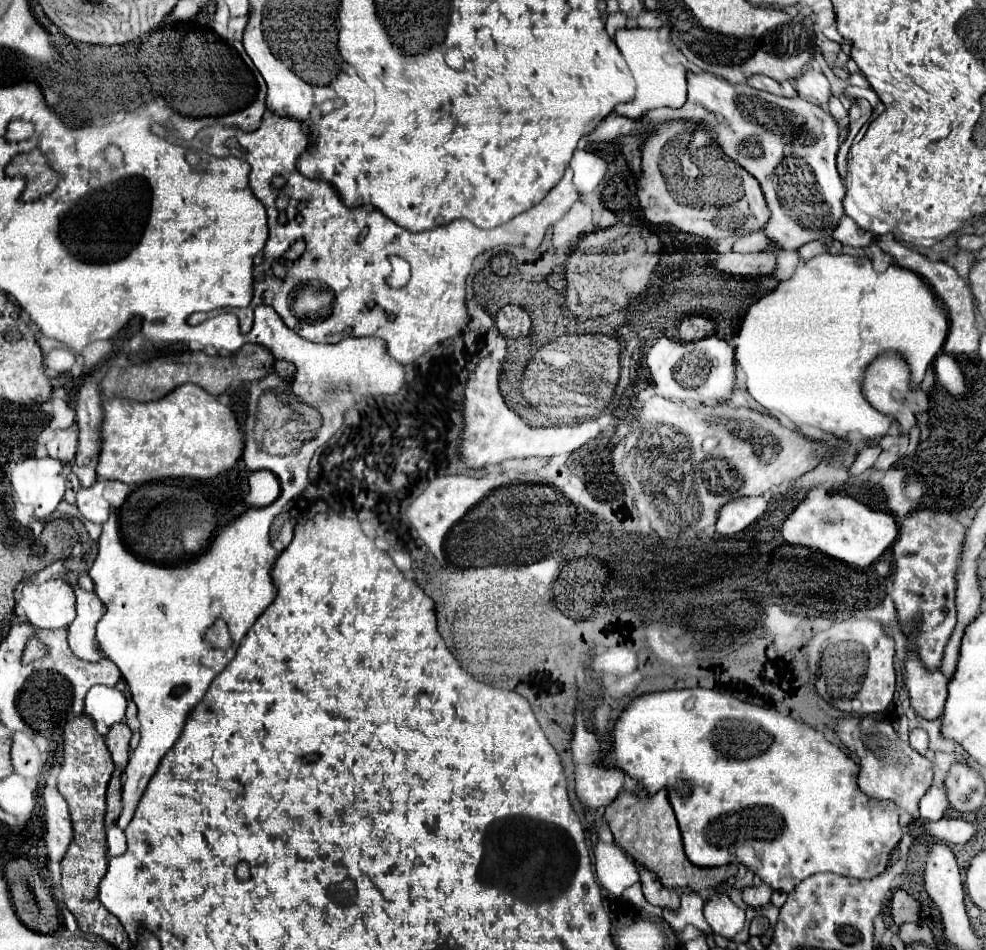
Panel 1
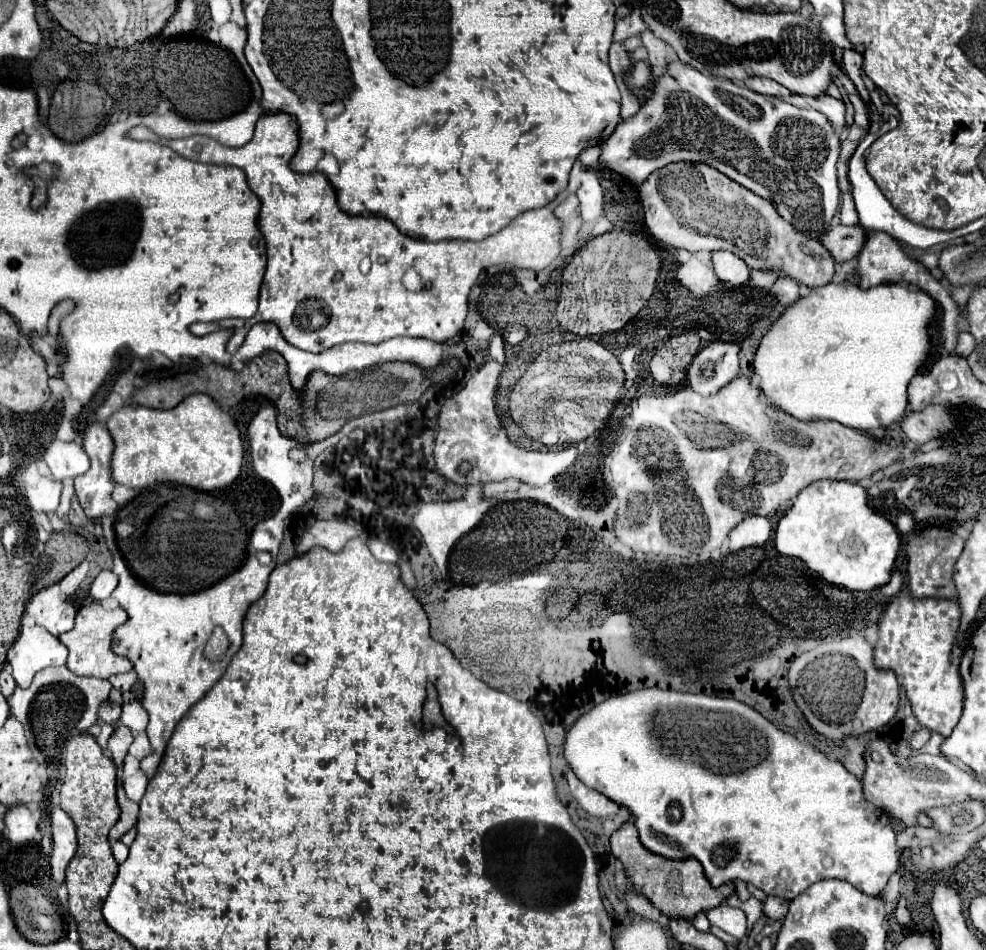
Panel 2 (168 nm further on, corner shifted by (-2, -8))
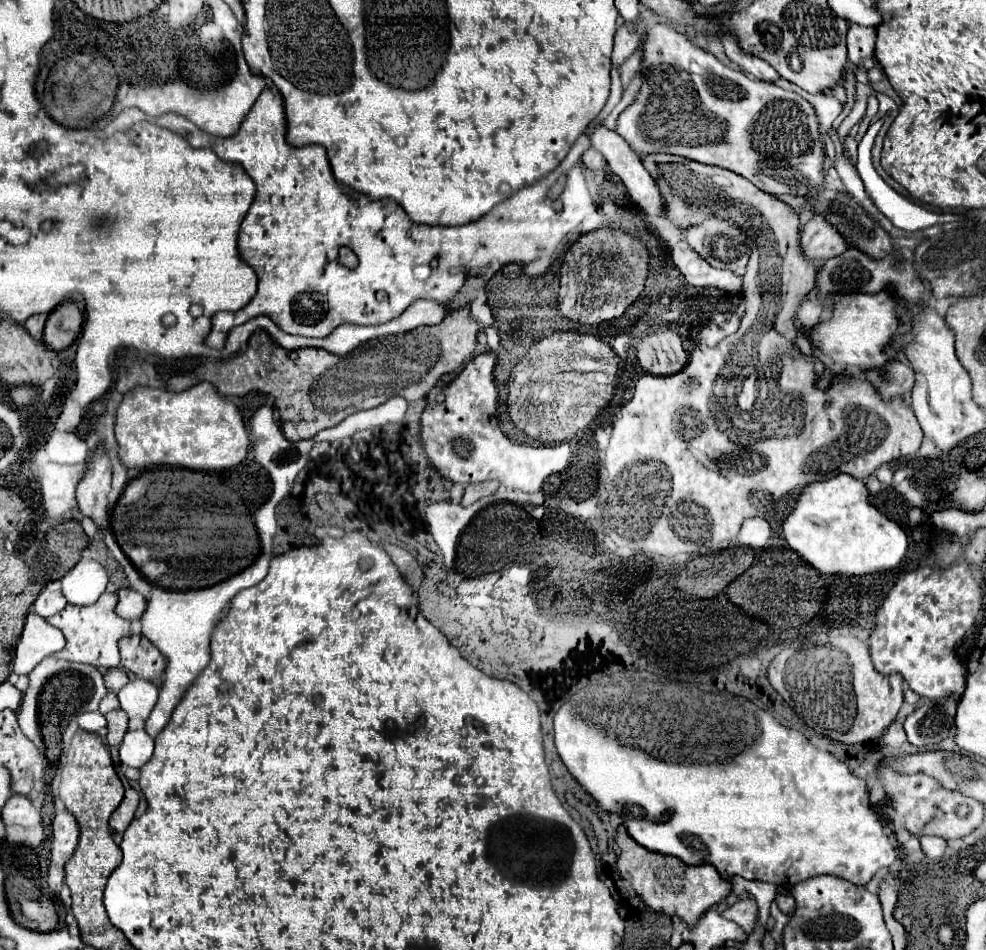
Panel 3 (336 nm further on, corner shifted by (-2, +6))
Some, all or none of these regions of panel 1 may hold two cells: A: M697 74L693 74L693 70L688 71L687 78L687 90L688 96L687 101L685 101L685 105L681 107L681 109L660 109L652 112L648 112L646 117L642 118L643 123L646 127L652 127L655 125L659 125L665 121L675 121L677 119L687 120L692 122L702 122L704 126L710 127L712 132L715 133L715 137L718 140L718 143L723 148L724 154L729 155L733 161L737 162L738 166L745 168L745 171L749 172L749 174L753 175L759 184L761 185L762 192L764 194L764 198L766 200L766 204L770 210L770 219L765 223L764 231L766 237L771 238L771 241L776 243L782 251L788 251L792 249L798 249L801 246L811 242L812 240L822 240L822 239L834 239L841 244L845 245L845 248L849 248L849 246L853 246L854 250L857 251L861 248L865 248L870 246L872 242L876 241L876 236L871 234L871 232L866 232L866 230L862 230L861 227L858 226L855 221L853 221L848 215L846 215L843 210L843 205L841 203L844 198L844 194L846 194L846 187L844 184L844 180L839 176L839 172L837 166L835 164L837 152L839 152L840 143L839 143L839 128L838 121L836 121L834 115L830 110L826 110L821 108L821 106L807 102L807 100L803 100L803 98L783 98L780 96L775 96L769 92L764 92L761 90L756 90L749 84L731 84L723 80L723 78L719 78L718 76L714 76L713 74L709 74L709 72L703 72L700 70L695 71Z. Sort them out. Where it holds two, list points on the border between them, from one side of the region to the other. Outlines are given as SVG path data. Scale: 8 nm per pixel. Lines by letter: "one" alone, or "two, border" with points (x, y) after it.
A: two, border (844, 213), (832, 231), (832, 238)

